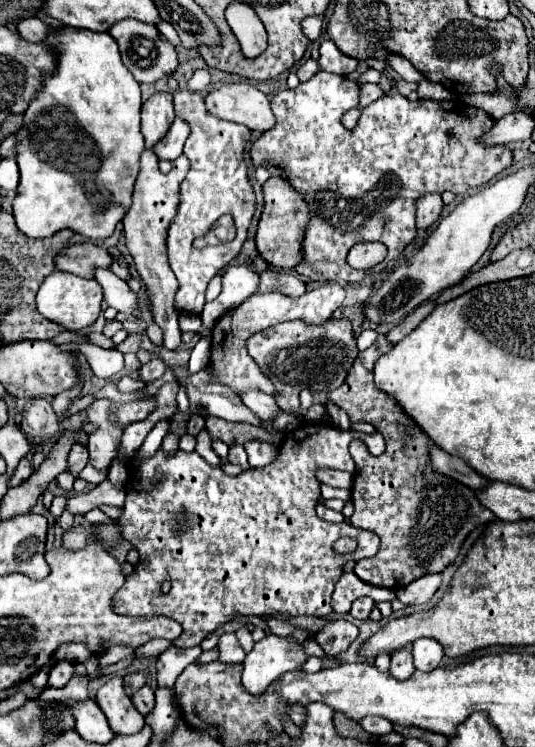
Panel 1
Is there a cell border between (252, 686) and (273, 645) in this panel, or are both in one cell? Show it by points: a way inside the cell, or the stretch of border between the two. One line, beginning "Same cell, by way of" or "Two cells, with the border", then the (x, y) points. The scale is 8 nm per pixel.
Same cell, by way of (264, 667)

